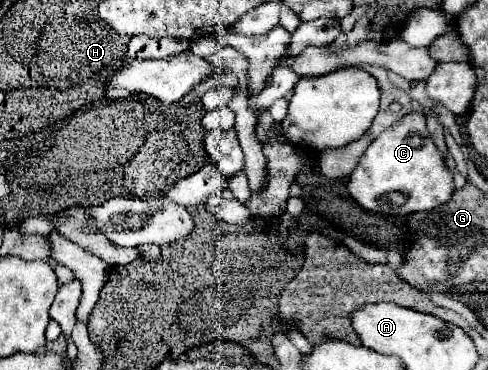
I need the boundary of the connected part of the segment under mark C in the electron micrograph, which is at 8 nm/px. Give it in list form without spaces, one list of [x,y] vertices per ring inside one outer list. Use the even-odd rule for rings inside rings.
[[[407,113],[385,129],[361,155],[347,181],[349,195],[367,211],[411,215],[443,205],[453,193],[453,177],[425,127],[425,113]]]

